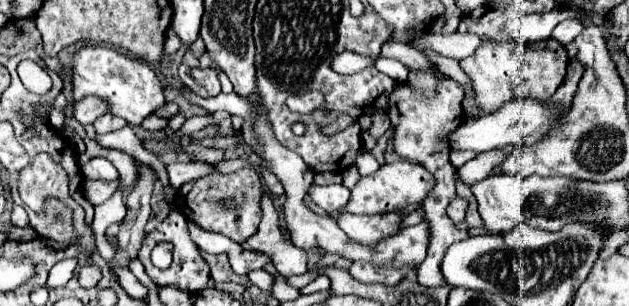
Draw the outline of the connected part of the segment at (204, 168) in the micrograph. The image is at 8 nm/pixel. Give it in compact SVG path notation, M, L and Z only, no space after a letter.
M188 161L188 163L172 163L168 165L168 175L170 175L170 183L174 189L182 187L188 181L200 179L206 173L214 173L216 167L212 163L206 161Z

